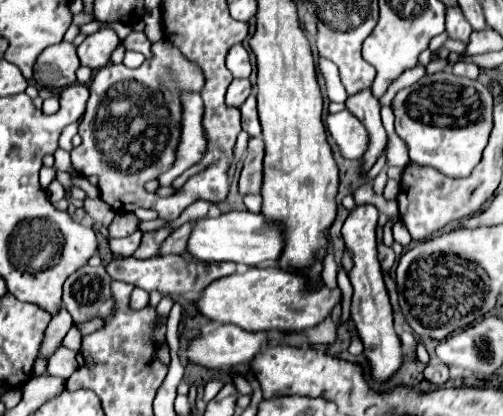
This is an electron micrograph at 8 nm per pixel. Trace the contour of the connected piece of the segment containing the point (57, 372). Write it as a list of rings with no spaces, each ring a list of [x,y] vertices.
[[[66,347],[58,349],[58,351],[50,357],[50,361],[48,361],[48,373],[54,375],[54,377],[60,377],[60,379],[64,379],[64,381],[76,371],[76,367],[78,367],[78,363],[76,363],[76,353],[70,351],[70,349],[66,349]]]

